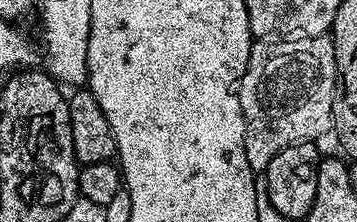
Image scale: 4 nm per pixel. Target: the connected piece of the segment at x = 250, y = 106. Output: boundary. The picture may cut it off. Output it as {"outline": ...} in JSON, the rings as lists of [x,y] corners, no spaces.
{"outline":[[[297,37],[276,45],[269,41],[254,42],[249,50],[247,69],[239,84],[239,94],[245,118],[247,165],[251,165],[255,173],[264,173],[269,168],[271,157],[275,157],[275,153],[287,145],[312,143],[320,140],[320,135],[333,131],[333,109],[339,95],[339,76],[332,38]]]}

